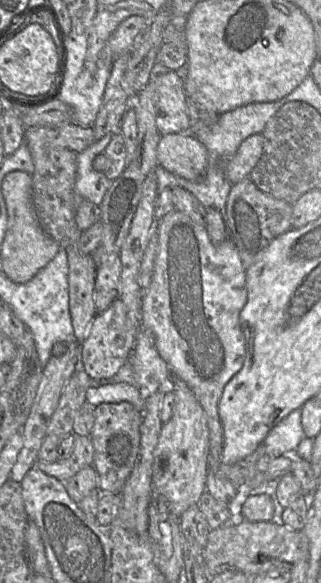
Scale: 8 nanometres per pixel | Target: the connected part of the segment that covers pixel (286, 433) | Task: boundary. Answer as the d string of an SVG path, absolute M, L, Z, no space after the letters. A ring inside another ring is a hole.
M301 408L293 410L275 425L263 442L263 453L270 458L295 452L305 434L301 424Z

